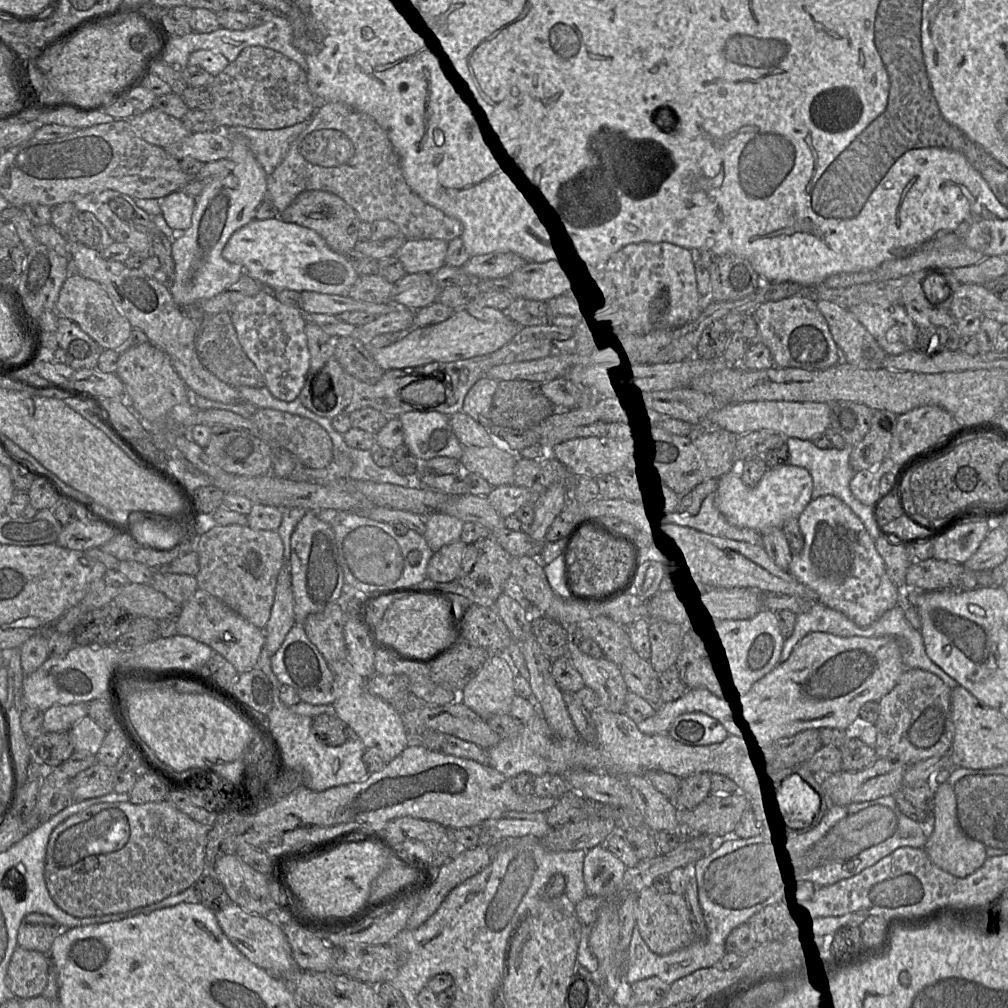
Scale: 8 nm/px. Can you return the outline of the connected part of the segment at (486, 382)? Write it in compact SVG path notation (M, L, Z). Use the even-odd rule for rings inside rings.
M485 376L478 380L468 391L462 410L486 428L493 423L490 419L490 407L499 381Z

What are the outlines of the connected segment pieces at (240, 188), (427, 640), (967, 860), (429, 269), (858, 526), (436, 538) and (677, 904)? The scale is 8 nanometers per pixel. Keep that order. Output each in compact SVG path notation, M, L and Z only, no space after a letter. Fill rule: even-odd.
M244 138L234 139L227 158L230 169L214 178L195 198L191 226L184 231L183 236L171 242L175 273L169 290L179 306L194 305L210 299L245 274L241 265L222 257L222 250L234 232L255 219L257 207L265 200L267 174Z
M417 592L397 595L399 598L393 599L382 609L384 616L381 622L373 623L378 640L395 646L402 653L421 658L430 656L452 640L449 605L445 599Z
M943 782L937 784L933 797L934 829L928 837L924 850L931 862L945 872L956 877L966 877L979 869L987 859L986 847L966 835L961 829L956 808L953 786Z
M439 239L407 240L395 253L407 274L432 273L445 265L448 243Z
M832 495L811 499L797 522L804 538L804 546L798 554L792 556L787 571L816 594L816 601L843 613L859 627L869 626L886 611L900 605L903 589L888 577L884 561L876 550L875 540L842 500Z
M441 512L432 513L424 519L426 531L423 537L434 553L460 539L464 524L462 520Z
M651 888L643 889L638 894L635 925L648 948L660 956L683 949L696 940L684 897L671 892L659 894Z

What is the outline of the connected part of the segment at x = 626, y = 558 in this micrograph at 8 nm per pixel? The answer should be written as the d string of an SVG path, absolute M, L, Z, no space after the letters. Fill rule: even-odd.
M585 526L572 539L567 562L569 578L576 592L600 594L615 589L625 581L632 565L632 549L624 540L598 533Z

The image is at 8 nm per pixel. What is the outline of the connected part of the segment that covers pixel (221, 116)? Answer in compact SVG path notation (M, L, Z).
M261 46L243 49L238 57L214 76L208 86L212 98L210 113L217 126L244 126L277 130L310 118L316 97L310 92L305 72L284 55Z

